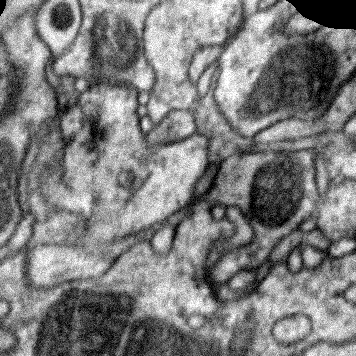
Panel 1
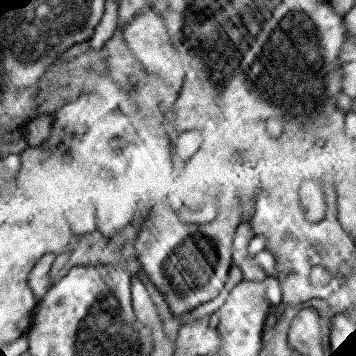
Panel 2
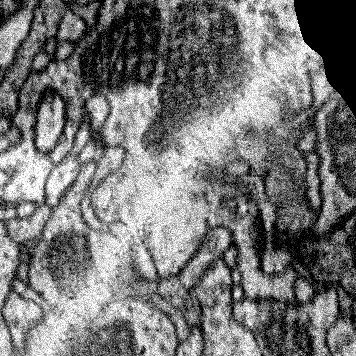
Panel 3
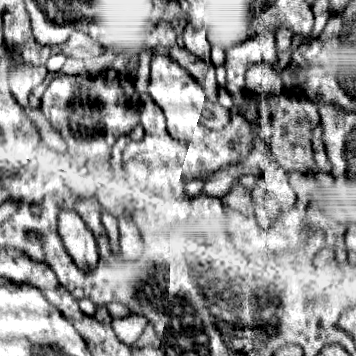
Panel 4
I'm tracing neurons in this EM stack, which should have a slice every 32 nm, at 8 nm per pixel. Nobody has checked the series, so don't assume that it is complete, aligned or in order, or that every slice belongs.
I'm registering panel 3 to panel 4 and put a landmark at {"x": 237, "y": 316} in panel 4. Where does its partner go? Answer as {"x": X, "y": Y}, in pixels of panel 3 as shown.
{"x": 195, "y": 41}

